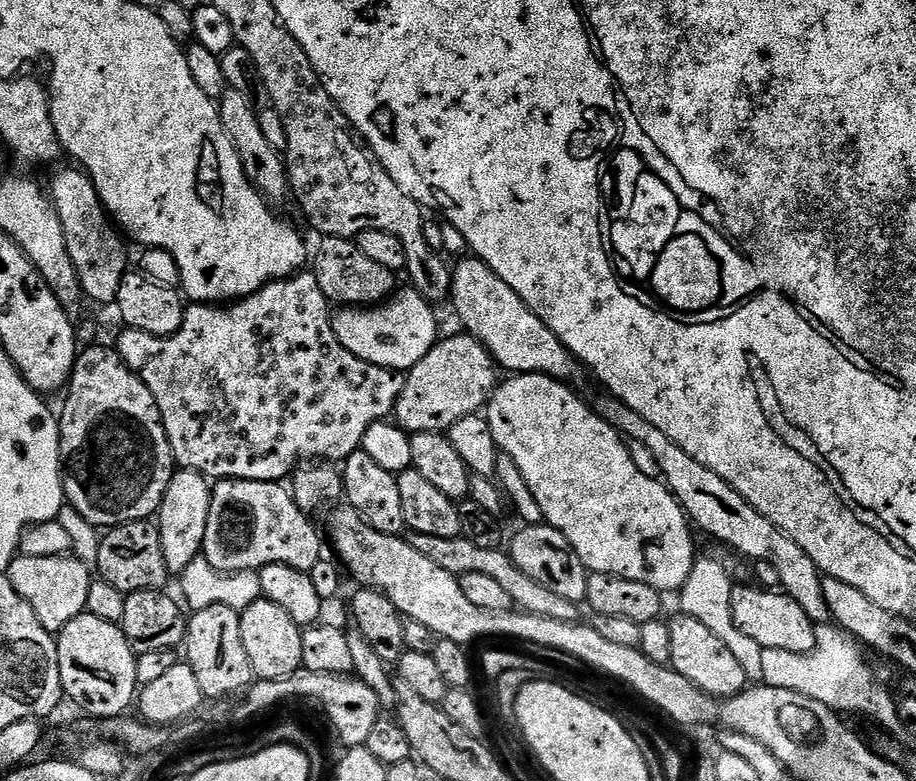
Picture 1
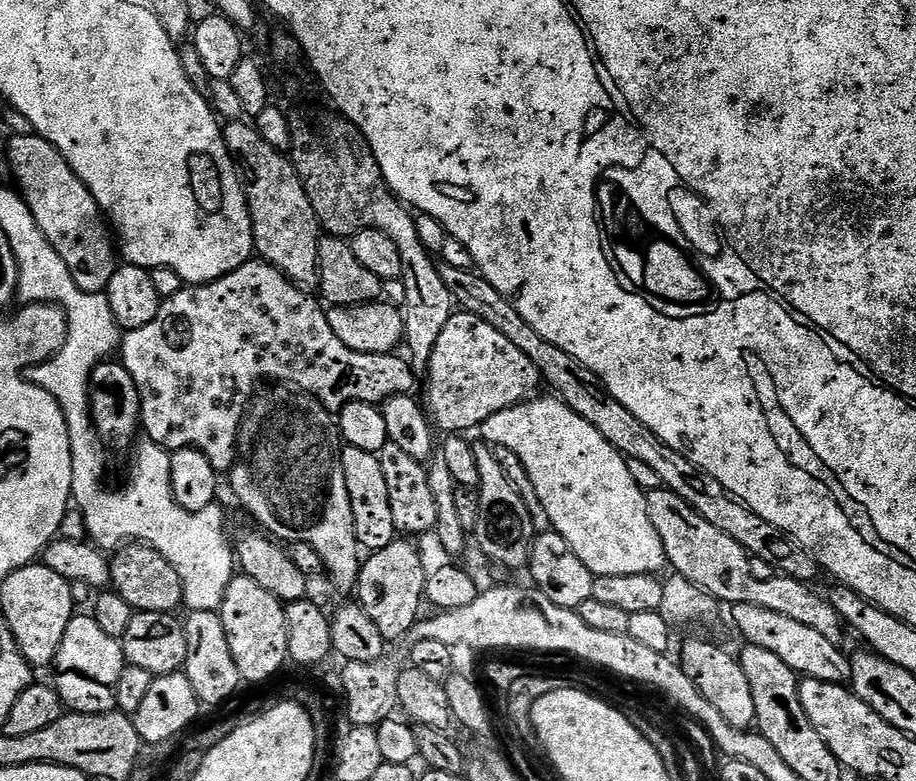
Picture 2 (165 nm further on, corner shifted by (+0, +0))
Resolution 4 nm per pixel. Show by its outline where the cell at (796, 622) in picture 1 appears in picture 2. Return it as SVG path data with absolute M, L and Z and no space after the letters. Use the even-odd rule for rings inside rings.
M733 604L730 612L747 643L762 646L762 650L774 650L774 654L778 654L778 658L801 677L831 684L844 684L851 677L852 662L847 655L844 657L845 649L822 638L818 630L810 630L810 626L802 626L802 622L794 622L794 618L786 618L783 614L774 614L774 610L762 610L762 606Z

